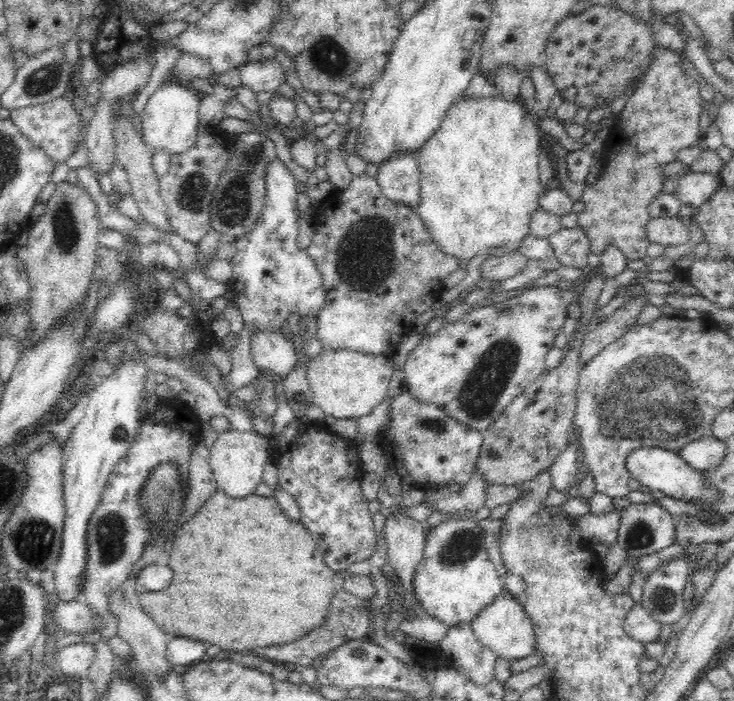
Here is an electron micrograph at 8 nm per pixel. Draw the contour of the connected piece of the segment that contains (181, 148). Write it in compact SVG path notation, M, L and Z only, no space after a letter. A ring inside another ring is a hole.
M168 84L153 92L141 113L142 127L139 134L150 151L182 154L196 144L200 97L199 91L185 84Z

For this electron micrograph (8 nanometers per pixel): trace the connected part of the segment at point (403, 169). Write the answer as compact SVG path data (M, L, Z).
M415 154L390 156L380 164L376 178L388 200L394 204L401 202L414 211L420 206L420 173Z

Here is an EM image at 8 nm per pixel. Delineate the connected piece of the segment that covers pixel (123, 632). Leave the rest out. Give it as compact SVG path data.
M120 588L110 591L107 599L109 613L113 612L118 618L117 634L130 645L133 652L131 668L146 675L148 681L156 680L158 677L172 671L174 664L171 664L165 655L170 637L154 624L152 617L148 616L144 609L131 606Z

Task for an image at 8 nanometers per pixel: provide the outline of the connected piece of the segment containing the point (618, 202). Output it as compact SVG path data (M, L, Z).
M656 46L647 76L617 114L616 124L609 128L611 135L600 159L604 170L595 184L587 185L583 190L580 201L585 207L577 213L578 226L588 237L594 254L600 254L608 245L618 245L630 260L647 255L651 243L645 231L646 223L651 219L648 207L667 179L661 167L676 160L677 152L682 148L700 142L698 122L703 100L697 80L680 69L680 57L675 51Z

